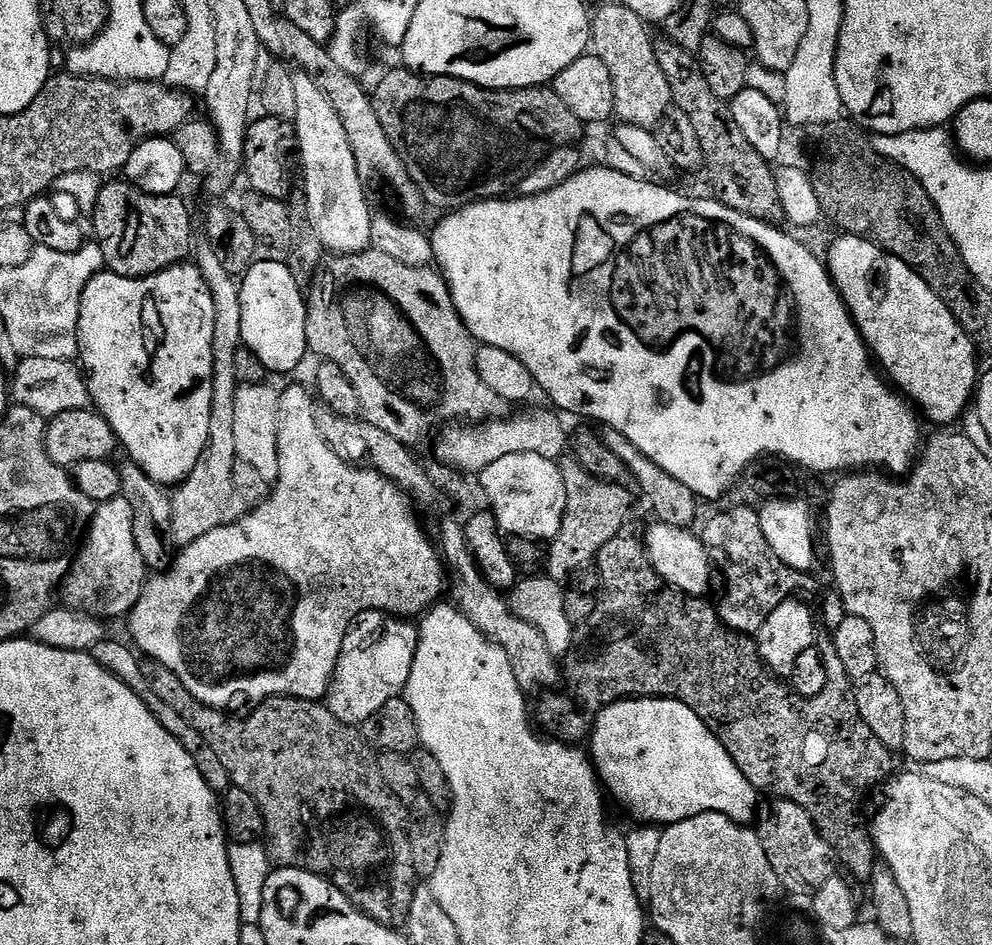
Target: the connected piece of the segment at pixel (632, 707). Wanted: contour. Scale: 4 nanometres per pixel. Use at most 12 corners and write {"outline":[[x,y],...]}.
{"outline":[[673,698],[596,713],[590,759],[641,825],[757,819],[758,793]]}

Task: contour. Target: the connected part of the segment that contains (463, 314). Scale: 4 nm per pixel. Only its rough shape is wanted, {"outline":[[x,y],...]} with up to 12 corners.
{"outline":[[588,166],[430,232],[472,339],[701,501],[918,459],[825,261]]}

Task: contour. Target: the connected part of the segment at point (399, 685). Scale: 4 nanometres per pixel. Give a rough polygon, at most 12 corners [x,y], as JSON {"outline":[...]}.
{"outline":[[358,613],[328,684],[330,714],[359,726],[403,697],[417,625]]}

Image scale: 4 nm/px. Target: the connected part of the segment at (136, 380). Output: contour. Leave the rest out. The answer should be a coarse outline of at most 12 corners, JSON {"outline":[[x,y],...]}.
{"outline":[[107,270],[78,360],[127,459],[179,486],[210,434],[214,300]]}

